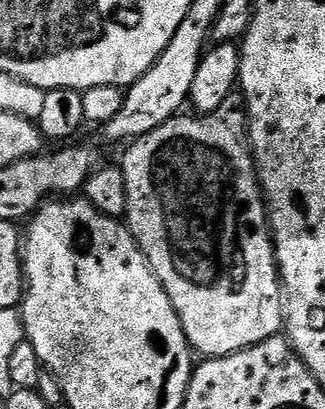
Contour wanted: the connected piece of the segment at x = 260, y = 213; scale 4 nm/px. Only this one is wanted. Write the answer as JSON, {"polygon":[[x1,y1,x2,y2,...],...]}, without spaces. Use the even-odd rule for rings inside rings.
{"polygon":[[232,96,227,99,227,103,223,103,223,107,219,107,219,111,211,111,204,115,192,115,193,117,185,116,173,117,167,123,155,127,155,131,138,137,126,148,129,150,125,153,123,168,129,207,127,224,137,241,137,246,141,248,143,255,149,261,153,274,167,291,167,295,179,315,181,326,190,346,205,359,226,357,232,353,243,351,255,343,263,343,282,332,285,323,285,306,283,304,281,274,277,267,277,246,273,244,269,211,265,194,261,192,261,179,257,162,253,156,253,146,249,140,249,118,244,104,236,96]]}

